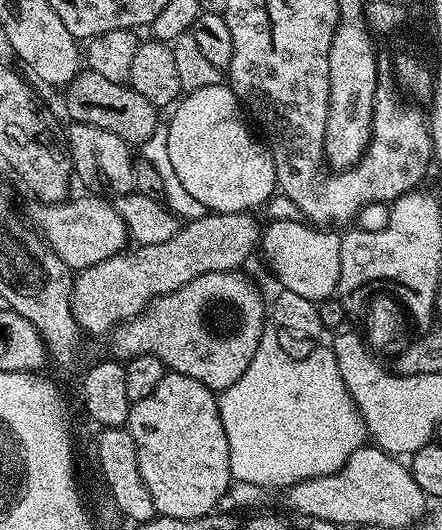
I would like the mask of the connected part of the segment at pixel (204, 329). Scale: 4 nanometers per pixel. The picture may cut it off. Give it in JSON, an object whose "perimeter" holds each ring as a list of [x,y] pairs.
{"perimeter":[[[239,270],[211,271],[202,277],[194,277],[194,281],[174,293],[152,300],[140,314],[111,332],[111,354],[120,361],[133,359],[135,355],[153,355],[164,362],[168,371],[194,377],[213,393],[225,391],[245,372],[256,352],[261,333],[266,329],[266,299],[246,276],[240,274],[244,273]]]}

